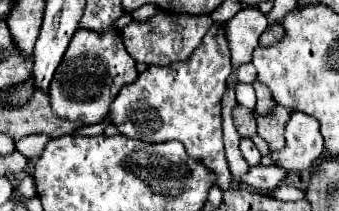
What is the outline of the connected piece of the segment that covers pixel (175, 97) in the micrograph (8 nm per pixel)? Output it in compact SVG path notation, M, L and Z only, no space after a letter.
M213 24L201 44L195 48L189 60L183 60L173 66L149 66L139 80L121 88L117 98L111 104L109 120L119 128L119 132L127 138L141 138L145 142L167 142L179 140L183 142L187 154L193 160L201 160L205 168L209 168L217 176L217 186L221 190L231 188L231 172L229 162L225 160L225 146L223 146L223 128L221 128L221 96L227 90L227 78L231 74L231 58L225 40L223 24Z

